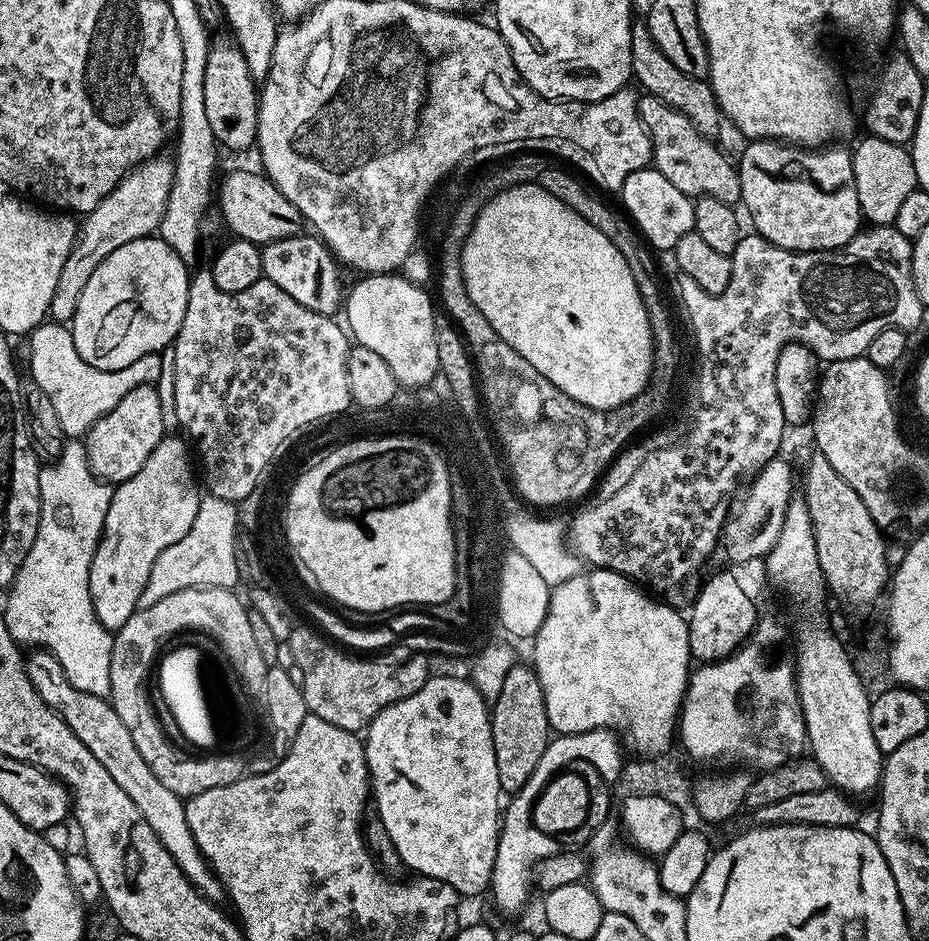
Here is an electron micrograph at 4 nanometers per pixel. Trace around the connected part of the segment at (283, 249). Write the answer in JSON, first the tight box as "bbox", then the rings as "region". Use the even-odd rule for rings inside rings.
{"bbox":[262,234,342,317],"region":[[[301,234],[263,245],[262,266],[263,279],[281,288],[285,296],[294,298],[294,302],[298,302],[306,310],[330,317],[335,317],[341,311],[342,288],[340,292],[340,276],[336,270],[338,264],[319,236]],[[320,280],[324,283],[324,296],[320,296]]]}

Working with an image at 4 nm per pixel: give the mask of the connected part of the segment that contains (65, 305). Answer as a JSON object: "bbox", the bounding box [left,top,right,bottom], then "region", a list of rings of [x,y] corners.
{"bbox":[48,154,176,322],"region":[[[157,154],[150,160],[143,160],[137,168],[127,172],[102,198],[94,210],[83,217],[79,225],[76,241],[70,250],[70,258],[62,265],[62,274],[58,274],[58,286],[54,286],[54,298],[48,307],[48,316],[56,322],[71,321],[78,310],[78,298],[82,298],[82,290],[86,290],[86,282],[90,282],[90,274],[98,270],[98,266],[118,246],[126,246],[126,242],[140,240],[151,236],[159,229],[162,214],[166,214],[166,202],[170,198],[170,186],[174,182],[176,165],[164,154]]]}

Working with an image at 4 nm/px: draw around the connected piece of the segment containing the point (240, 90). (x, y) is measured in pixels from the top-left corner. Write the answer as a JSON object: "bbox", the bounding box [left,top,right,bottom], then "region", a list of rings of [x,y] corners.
{"bbox":[202,39,260,152],"region":[[[231,39],[213,43],[208,49],[202,98],[206,98],[206,118],[221,149],[244,152],[255,145],[260,113],[258,84],[250,74],[250,66],[246,66],[246,58],[242,58],[242,50]]]}

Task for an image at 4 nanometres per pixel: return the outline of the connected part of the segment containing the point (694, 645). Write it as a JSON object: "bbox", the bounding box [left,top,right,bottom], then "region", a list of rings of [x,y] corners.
{"bbox":[686,572,758,662],"region":[[[716,572],[700,588],[692,609],[686,612],[688,641],[693,657],[700,662],[725,660],[744,645],[756,627],[758,611],[752,596],[732,572]]]}

